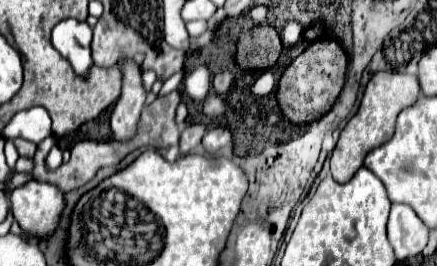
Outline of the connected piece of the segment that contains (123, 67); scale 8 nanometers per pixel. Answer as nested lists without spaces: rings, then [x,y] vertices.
[[[120,58],[118,66],[122,72],[122,94],[112,110],[110,128],[116,140],[128,140],[136,132],[146,90],[142,84],[142,68],[134,62],[134,58]]]

